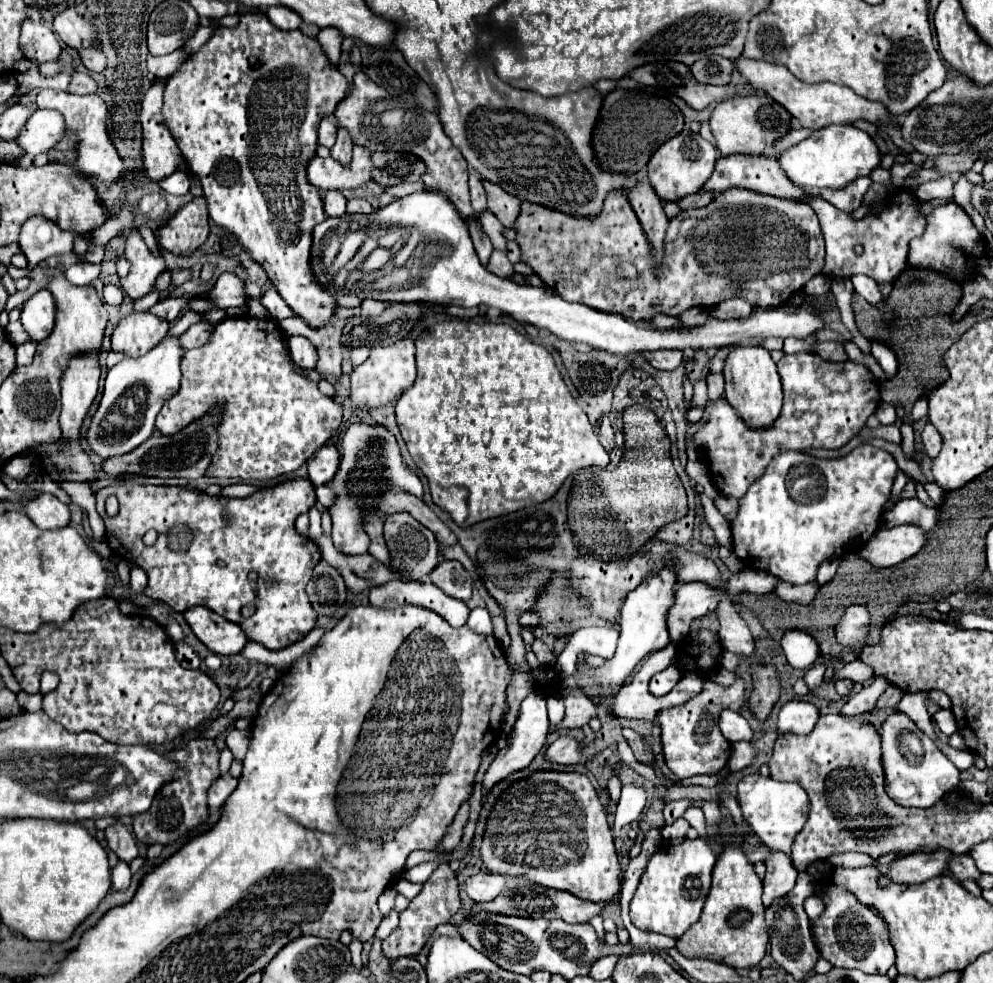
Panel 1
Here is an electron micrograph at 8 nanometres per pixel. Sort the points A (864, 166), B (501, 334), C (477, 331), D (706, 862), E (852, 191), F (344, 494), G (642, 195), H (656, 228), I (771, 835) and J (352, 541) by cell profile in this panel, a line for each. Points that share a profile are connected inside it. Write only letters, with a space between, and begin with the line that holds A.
A
B C
D
E
F J
G H
I

